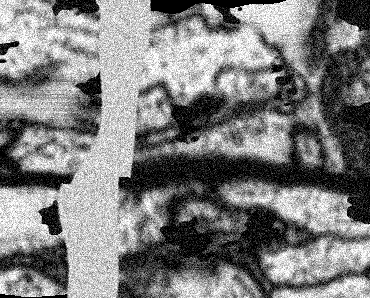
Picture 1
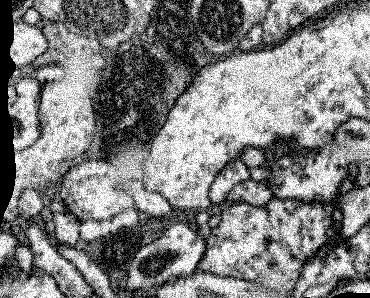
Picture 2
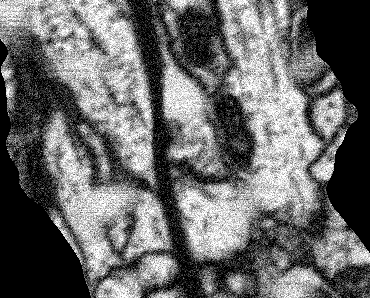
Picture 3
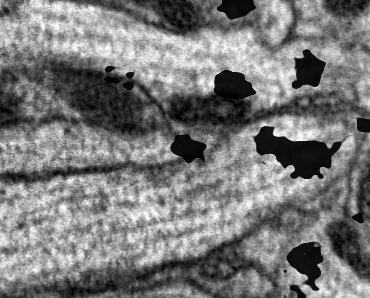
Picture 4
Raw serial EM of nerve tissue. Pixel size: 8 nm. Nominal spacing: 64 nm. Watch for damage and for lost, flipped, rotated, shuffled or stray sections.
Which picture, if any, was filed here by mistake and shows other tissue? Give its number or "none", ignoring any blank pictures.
2

